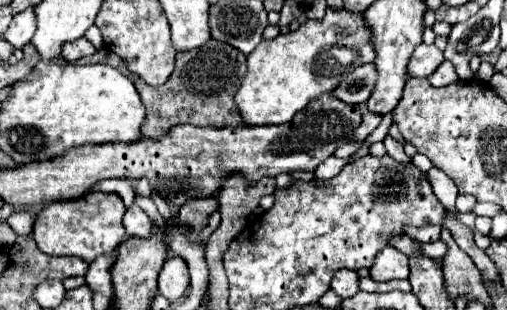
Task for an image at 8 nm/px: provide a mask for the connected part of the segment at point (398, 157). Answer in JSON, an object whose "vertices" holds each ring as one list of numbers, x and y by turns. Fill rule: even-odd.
{"vertices":[[386,136,384,146,386,146,386,150,388,150,388,156,392,156,396,162,402,162,402,164,410,164,410,162,412,162,412,158,406,156,402,144,398,144,392,136]]}

